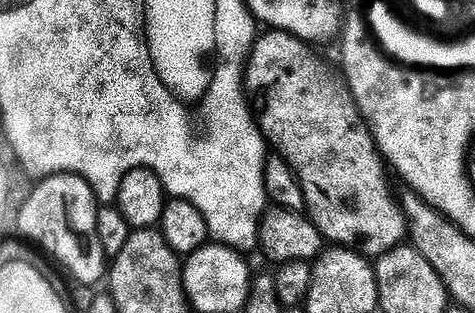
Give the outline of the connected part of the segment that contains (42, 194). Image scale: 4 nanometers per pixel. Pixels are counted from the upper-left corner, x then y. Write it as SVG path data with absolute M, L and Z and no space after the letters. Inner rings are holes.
M59 174L39 179L35 184L38 185L31 190L30 197L18 212L21 235L43 253L51 252L80 283L98 284L101 280L103 283L108 272L108 257L100 246L100 238L96 238L100 205L88 182L81 176Z

